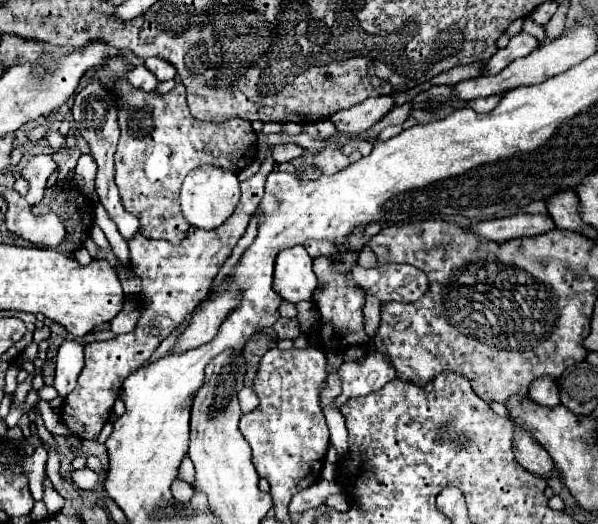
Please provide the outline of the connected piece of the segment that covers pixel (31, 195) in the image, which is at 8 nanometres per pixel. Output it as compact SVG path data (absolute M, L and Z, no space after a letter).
M36 155L22 167L22 177L30 183L30 191L26 195L26 201L30 205L42 201L46 179L56 171L56 167L58 165L50 155Z

